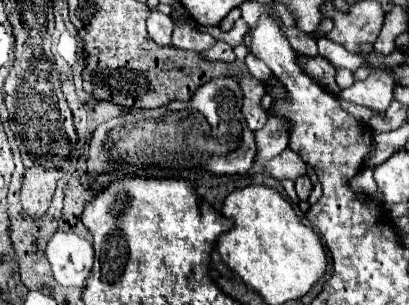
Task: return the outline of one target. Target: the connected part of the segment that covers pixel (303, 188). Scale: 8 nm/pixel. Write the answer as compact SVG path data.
M305 174L305 176L299 176L297 180L295 180L295 190L297 190L297 196L299 196L299 200L307 200L309 198L309 194L311 194L311 188L313 188L313 184L311 184L311 180L309 180L309 176Z

